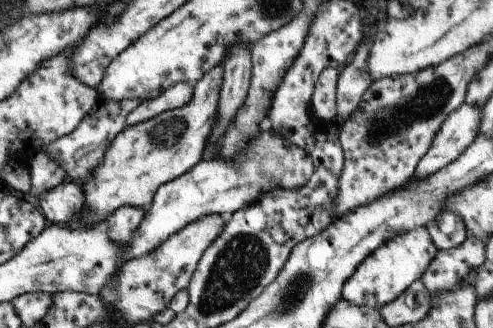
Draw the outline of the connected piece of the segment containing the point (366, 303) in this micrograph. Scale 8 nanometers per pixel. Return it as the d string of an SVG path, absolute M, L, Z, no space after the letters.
M424 227L399 232L373 249L357 264L353 273L343 282L340 297L348 304L376 310L382 308L401 295L413 281L420 279L436 251L429 232Z

